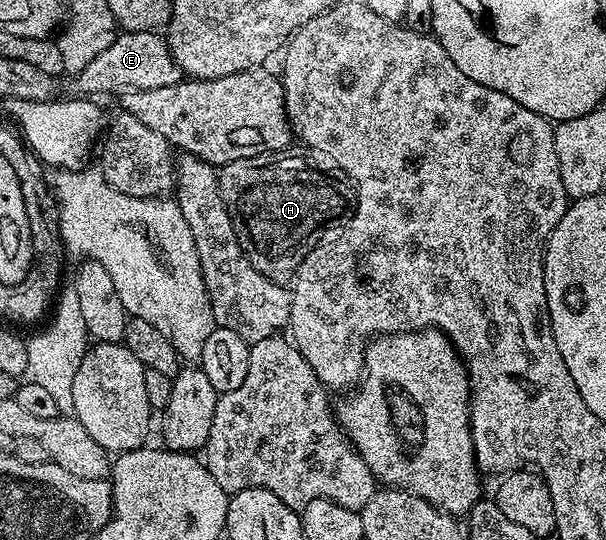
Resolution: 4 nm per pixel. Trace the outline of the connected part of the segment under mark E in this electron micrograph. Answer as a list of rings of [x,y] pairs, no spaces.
[[[133,30],[130,32],[116,33],[113,44],[105,48],[85,68],[81,68],[79,74],[74,75],[73,82],[80,95],[99,96],[95,94],[111,94],[114,90],[118,92],[130,92],[133,90],[152,90],[153,88],[169,88],[169,84],[177,84],[181,81],[181,71],[178,64],[173,60],[171,49],[167,46],[167,39],[162,33],[153,30]]]

